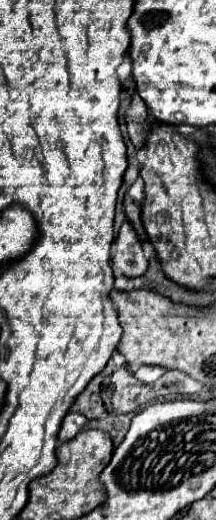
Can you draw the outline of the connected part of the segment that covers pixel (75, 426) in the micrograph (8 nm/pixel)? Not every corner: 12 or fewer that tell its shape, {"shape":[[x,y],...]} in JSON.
{"shape":[[67,413],[57,439],[69,441],[83,427],[85,417],[79,413]]}

